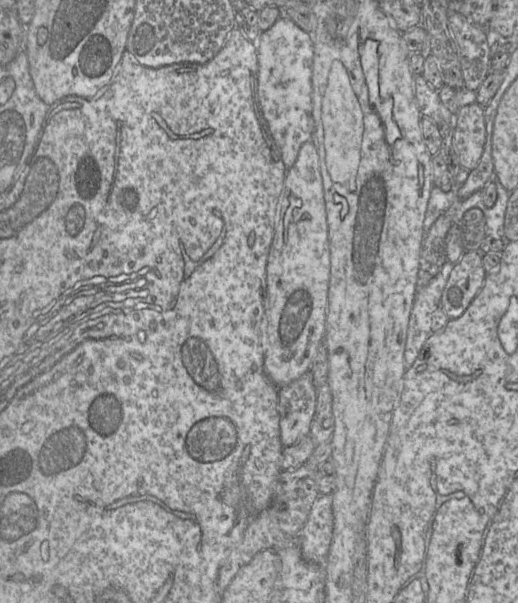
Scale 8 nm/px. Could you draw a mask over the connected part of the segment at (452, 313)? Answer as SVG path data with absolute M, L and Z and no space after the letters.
M465 251L454 264L442 291L440 305L449 319L457 319L481 290L486 272L480 251Z

